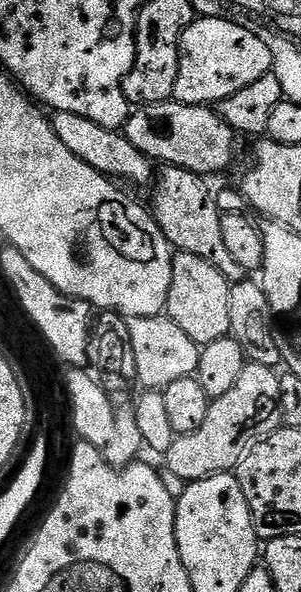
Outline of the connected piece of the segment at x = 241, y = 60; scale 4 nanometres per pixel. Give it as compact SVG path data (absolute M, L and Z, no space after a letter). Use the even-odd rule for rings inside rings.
M200 16L183 31L174 102L195 106L218 104L268 74L273 66L269 45L251 30L219 16Z

